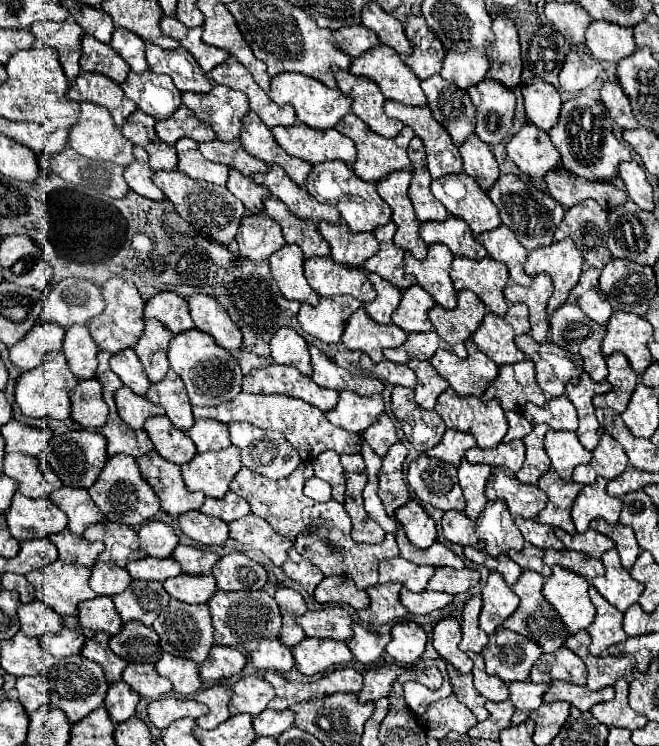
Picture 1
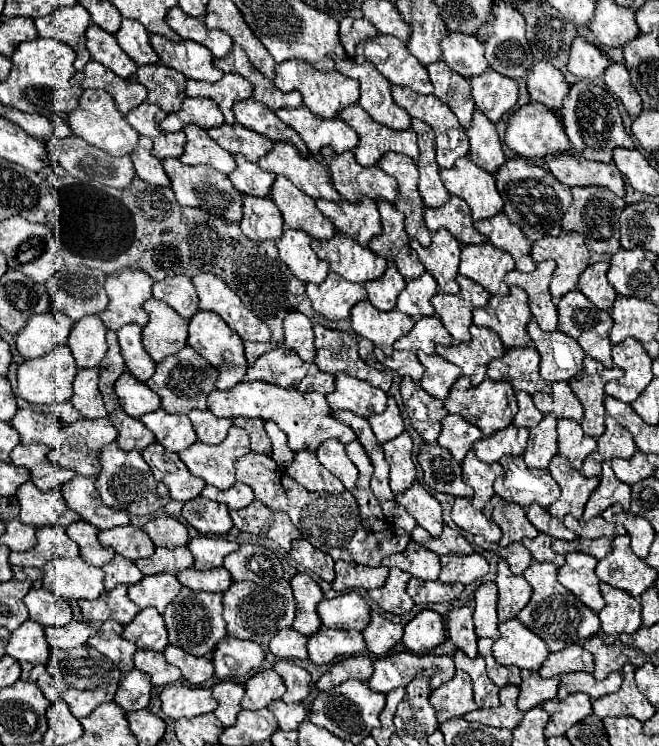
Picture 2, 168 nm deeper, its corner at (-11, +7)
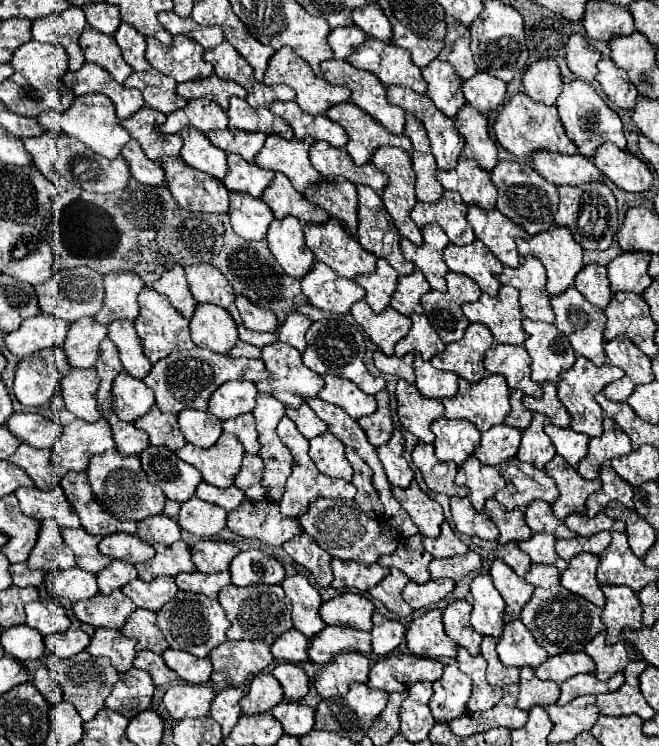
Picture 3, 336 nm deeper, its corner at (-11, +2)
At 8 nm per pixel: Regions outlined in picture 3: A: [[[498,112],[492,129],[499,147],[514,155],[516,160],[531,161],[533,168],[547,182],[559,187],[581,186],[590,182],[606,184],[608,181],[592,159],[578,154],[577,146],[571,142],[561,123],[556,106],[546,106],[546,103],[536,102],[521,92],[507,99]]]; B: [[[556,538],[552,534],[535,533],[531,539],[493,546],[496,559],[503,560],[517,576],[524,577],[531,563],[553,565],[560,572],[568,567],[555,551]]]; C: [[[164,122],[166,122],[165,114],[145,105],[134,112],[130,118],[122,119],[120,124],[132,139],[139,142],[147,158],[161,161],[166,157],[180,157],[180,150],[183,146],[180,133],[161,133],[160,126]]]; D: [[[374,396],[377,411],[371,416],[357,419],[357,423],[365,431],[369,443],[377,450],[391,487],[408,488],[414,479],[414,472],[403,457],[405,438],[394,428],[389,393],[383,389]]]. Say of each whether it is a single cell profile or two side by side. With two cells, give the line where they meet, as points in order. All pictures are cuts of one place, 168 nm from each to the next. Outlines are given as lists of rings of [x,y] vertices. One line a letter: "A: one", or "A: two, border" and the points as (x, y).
A: two, border (577, 154), (539, 150), (531, 156), (530, 160)
B: two, border (518, 543), (517, 545), (527, 554), (532, 562)
C: one
D: two, border (395, 429), (387, 441), (375, 448)

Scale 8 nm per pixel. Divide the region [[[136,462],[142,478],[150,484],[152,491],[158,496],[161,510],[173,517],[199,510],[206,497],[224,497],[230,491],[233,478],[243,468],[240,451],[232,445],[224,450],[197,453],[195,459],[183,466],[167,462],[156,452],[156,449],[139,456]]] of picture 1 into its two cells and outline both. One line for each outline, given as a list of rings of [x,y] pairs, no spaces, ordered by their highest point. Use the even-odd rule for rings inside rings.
[[[231,445],[224,450],[197,453],[195,459],[181,466],[181,471],[188,490],[220,498],[230,491],[230,484],[241,468],[240,451]]]
[[[156,449],[136,459],[142,478],[159,498],[161,510],[177,517],[199,510],[206,501],[204,492],[190,491],[185,486],[181,466],[164,460]]]

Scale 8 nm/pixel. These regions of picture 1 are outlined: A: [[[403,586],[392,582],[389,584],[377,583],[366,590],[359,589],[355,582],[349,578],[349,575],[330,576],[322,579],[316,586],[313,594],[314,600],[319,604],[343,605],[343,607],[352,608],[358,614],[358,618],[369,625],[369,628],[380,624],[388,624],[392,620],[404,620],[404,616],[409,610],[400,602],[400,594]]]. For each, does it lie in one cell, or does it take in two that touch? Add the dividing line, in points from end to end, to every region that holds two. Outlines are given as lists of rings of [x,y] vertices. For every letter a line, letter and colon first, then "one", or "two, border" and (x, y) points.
A: two, border (365, 590), (369, 598), (369, 605), (357, 612)

